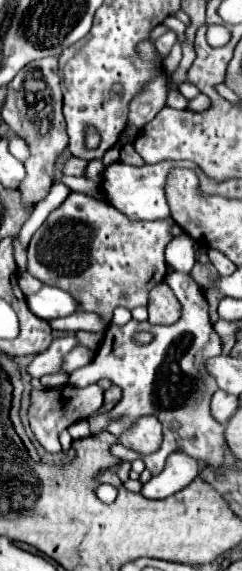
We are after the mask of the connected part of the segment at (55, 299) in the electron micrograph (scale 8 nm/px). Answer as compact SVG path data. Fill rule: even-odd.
M44 285L38 293L30 295L26 301L28 301L30 311L40 319L66 317L70 313L76 313L78 309L78 303L74 301L72 295L64 293L62 289L48 287L48 285Z

